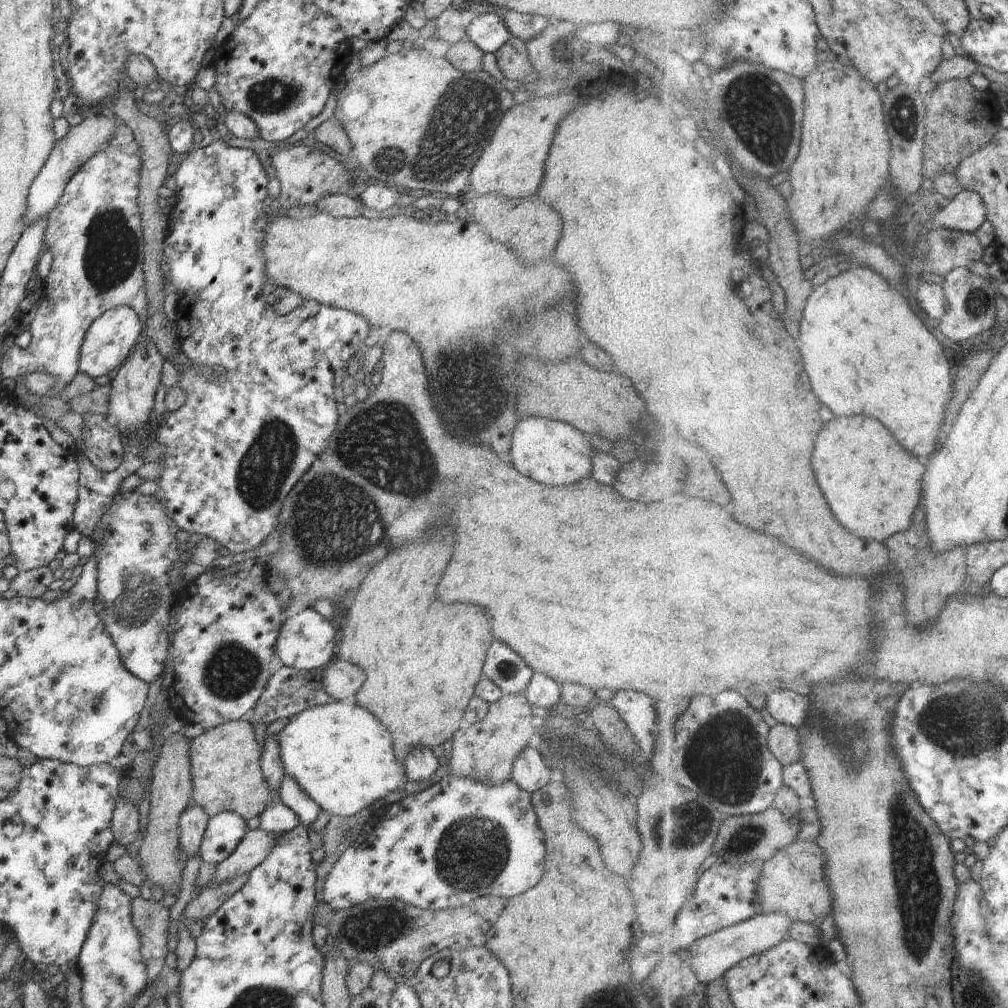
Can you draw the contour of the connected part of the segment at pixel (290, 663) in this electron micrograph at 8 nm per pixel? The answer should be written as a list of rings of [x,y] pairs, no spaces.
[[[310,606],[293,609],[279,633],[276,654],[282,660],[283,666],[303,671],[316,670],[324,666],[336,652],[339,637],[339,632],[333,627],[332,622]]]

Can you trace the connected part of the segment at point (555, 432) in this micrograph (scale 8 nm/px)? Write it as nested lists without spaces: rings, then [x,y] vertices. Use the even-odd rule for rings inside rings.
[[[546,417],[526,418],[512,432],[512,464],[518,472],[534,478],[548,486],[574,484],[592,472],[593,443],[571,424],[547,419]]]

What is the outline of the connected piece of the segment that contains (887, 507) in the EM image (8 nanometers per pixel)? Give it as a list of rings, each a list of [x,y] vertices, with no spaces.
[[[856,416],[828,422],[812,460],[816,462],[820,484],[830,496],[832,510],[836,510],[836,516],[848,530],[883,543],[898,532],[910,530],[914,512],[922,504],[926,466],[878,418]]]

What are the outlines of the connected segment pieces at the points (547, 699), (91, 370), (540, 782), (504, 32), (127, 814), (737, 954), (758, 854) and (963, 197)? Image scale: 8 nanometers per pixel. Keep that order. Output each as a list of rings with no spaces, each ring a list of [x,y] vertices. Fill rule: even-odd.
[[[533,673],[528,686],[522,692],[530,706],[553,709],[561,702],[561,685],[544,673]]]
[[[124,305],[103,312],[86,331],[79,354],[79,371],[93,379],[104,374],[113,375],[126,360],[143,331],[141,320],[133,308]]]
[[[535,743],[518,754],[511,773],[511,780],[530,794],[540,790],[554,779],[550,766],[546,764],[546,760]]]
[[[496,13],[477,15],[467,26],[466,38],[484,53],[495,53],[509,41],[511,32]]]
[[[120,797],[113,812],[111,828],[116,844],[127,847],[138,838],[140,830],[138,817],[138,805]]]
[[[764,913],[756,915],[750,920],[743,923],[729,926],[724,930],[711,934],[698,943],[698,952],[690,950],[688,955],[694,965],[694,968],[700,975],[702,984],[720,982],[725,978],[727,972],[740,964],[744,959],[752,955],[759,955],[772,950],[782,942],[790,939],[787,938],[796,921],[788,913]],[[696,954],[696,960],[693,956]],[[698,964],[698,966],[696,966]]]
[[[776,806],[766,812],[742,816],[730,816],[724,822],[724,830],[720,830],[720,842],[716,842],[718,863],[728,863],[736,867],[746,866],[748,863],[764,863],[782,853],[785,848],[798,841],[802,817],[799,815],[788,816]]]
[[[964,190],[944,209],[938,210],[934,221],[938,226],[974,233],[988,218],[984,197],[976,191]]]

